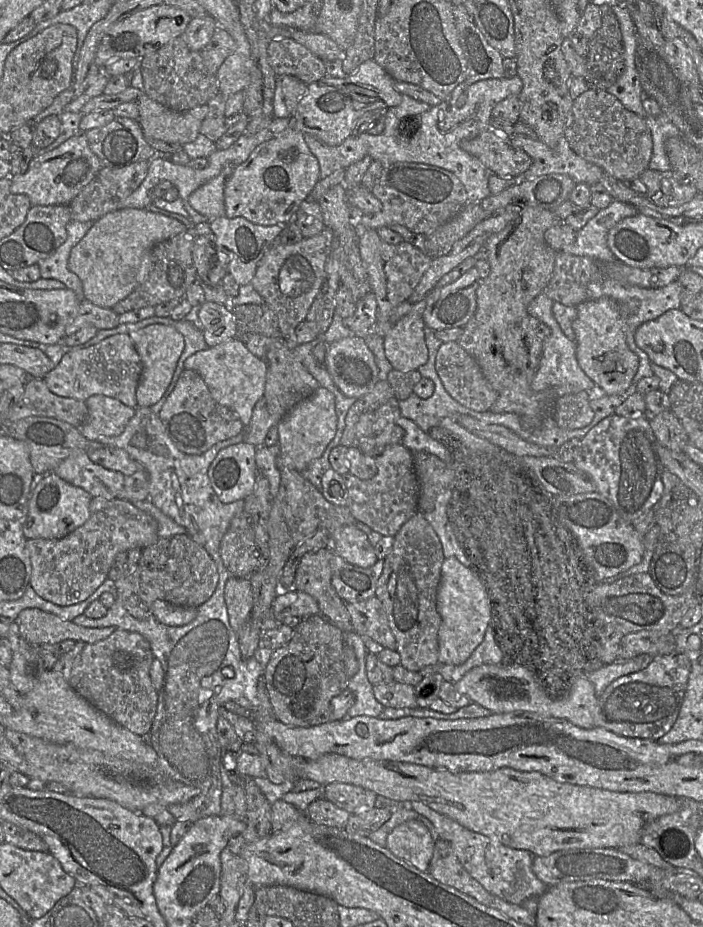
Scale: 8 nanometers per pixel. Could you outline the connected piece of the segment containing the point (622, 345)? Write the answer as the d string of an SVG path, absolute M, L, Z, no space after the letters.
M609 297L586 300L576 306L577 316L572 323L575 333L576 358L585 374L594 382L601 393L619 395L633 390L633 378L637 372L639 358L632 352L625 338L624 326L616 302Z

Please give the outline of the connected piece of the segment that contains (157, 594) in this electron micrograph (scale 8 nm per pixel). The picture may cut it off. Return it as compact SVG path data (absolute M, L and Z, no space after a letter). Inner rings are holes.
M178 534L170 539L169 557L165 566L152 570L138 566L132 573L114 582L116 600L136 619L146 619L153 615L153 603L157 599L172 605L184 607L198 607L208 601L214 594L219 581L217 565L209 553L188 534Z

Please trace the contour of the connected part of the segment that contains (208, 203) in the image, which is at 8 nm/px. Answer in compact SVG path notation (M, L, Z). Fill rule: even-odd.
M225 166L219 175L196 189L188 198L191 207L210 219L225 216L225 182L236 167Z

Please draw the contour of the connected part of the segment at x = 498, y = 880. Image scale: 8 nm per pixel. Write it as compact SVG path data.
M412 801L410 807L433 824L439 838L450 843L461 865L489 893L508 903L521 905L525 900L540 897L547 891L548 886L540 881L532 871L535 856L531 852L510 848L495 838L473 832L422 802Z

